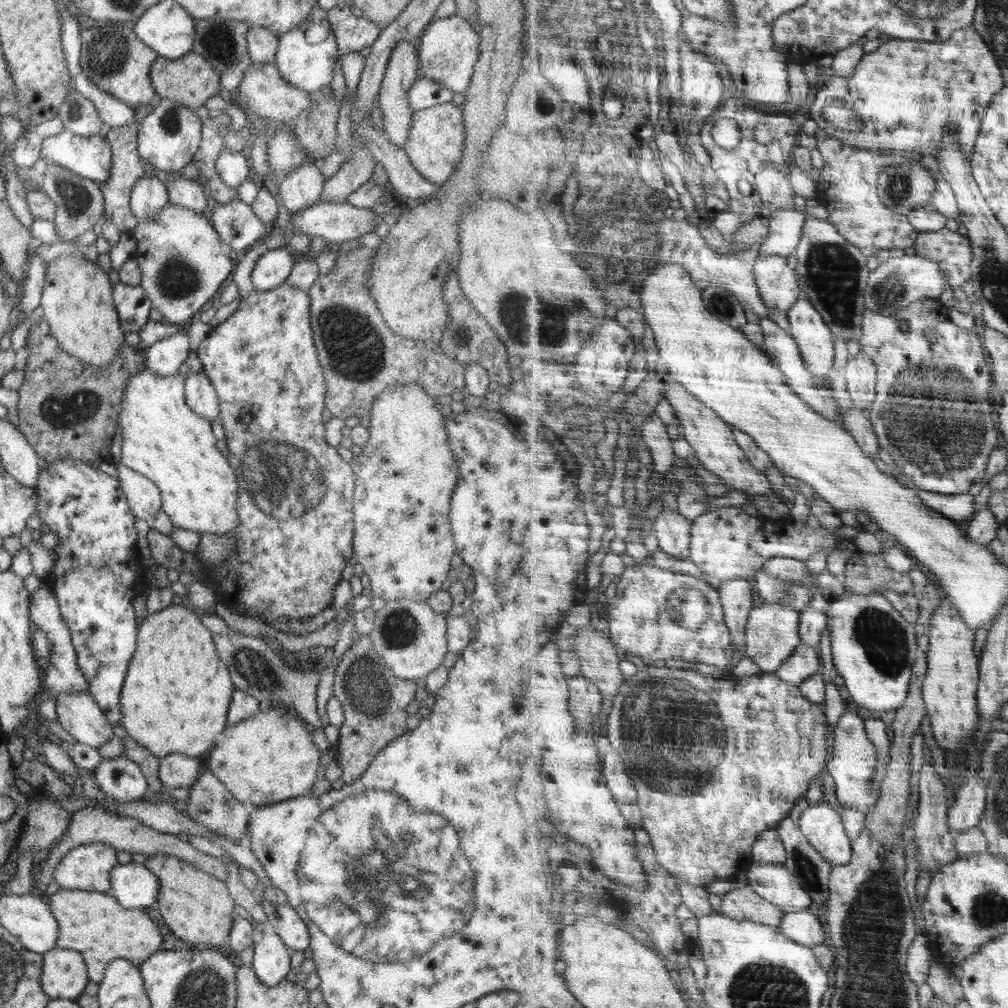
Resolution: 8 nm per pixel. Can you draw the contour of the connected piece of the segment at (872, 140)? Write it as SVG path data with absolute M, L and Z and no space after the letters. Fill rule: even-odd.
M971 25L956 32L951 40L944 43L892 38L876 52L867 54L852 77L835 74L825 86L817 89L809 105L809 117L815 120L819 129L824 129L830 137L843 140L846 145L882 150L918 150L936 158L940 155L942 141L950 135L950 123L958 123L960 132L954 137L960 139L964 152L973 160L986 111L1006 86L1005 72L997 54ZM836 101L854 104L853 110L860 115L864 124L860 132L840 130L836 124L826 120L824 110Z

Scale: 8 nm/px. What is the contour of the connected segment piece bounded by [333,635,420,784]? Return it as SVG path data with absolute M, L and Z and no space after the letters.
M358 635L356 641L342 654L342 658L336 662L335 677L333 684L333 695L338 698L343 709L344 722L340 726L340 738L336 748L336 759L341 770L342 782L356 783L368 768L374 756L378 754L393 738L404 734L406 727L406 707L415 699L417 688L420 683L407 681L394 675L386 661L378 655L374 645L370 642L370 635Z

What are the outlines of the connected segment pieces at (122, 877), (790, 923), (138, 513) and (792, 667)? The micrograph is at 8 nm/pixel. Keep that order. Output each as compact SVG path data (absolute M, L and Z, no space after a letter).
M130 861L110 870L110 890L123 908L144 909L157 901L158 877L144 864Z
M808 909L788 913L784 923L780 926L791 940L812 948L824 945L826 942L828 932L824 930L825 927L820 922L820 918Z
M117 463L116 468L121 490L125 493L131 512L136 518L146 520L151 524L161 509L159 487L121 463Z
M802 644L797 648L797 651L794 653L792 658L789 658L780 670L777 670L775 673L782 677L782 680L786 680L786 682L790 682L795 685L804 684L810 677L821 672L822 669L822 659L819 648L813 646L807 646Z

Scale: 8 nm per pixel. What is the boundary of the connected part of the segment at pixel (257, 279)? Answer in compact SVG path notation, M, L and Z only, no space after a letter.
M285 247L278 249L267 249L267 251L256 260L251 279L254 289L257 291L272 290L290 276L296 257L290 254Z

